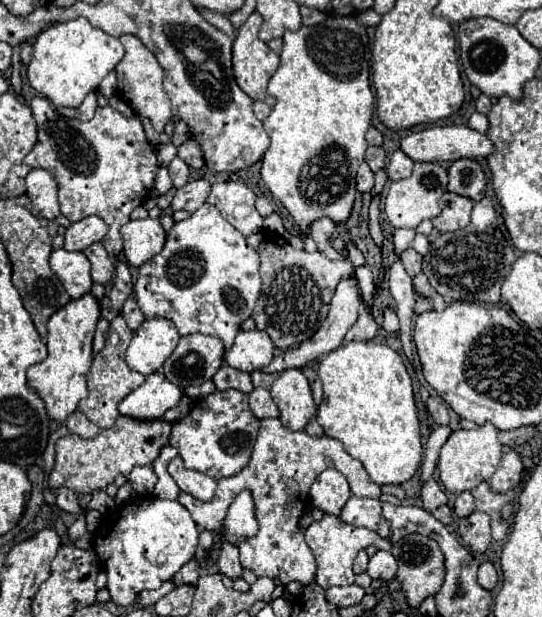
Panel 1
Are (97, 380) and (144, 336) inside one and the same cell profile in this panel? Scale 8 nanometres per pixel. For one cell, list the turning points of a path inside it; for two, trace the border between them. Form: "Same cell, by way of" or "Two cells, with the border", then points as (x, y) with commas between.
Two cells, with the border (133, 331), (132, 341), (126, 350), (126, 364), (132, 370), (140, 372), (145, 377)

